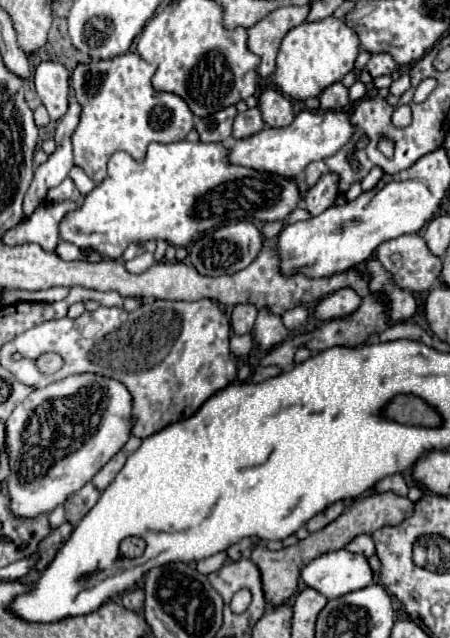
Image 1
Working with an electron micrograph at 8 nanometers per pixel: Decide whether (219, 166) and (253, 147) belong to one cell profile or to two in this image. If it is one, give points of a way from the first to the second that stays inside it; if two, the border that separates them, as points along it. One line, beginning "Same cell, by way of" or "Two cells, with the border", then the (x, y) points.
Two cells, with the border (227, 146), (228, 162), (230, 164), (244, 166), (244, 168), (251, 168), (258, 172), (277, 174), (278, 176), (297, 181)

